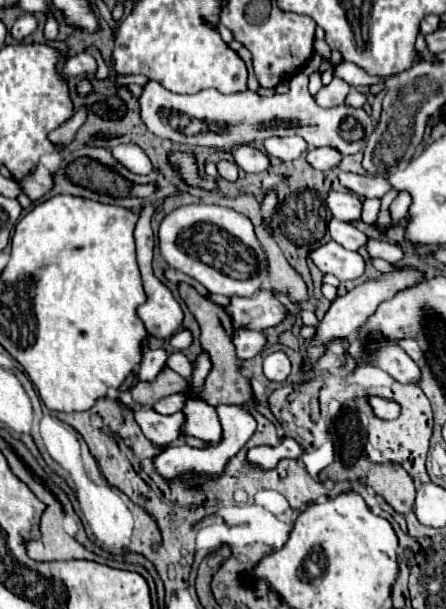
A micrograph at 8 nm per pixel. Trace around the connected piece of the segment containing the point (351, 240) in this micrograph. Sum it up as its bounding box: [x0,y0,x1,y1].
[327,219,367,251]

